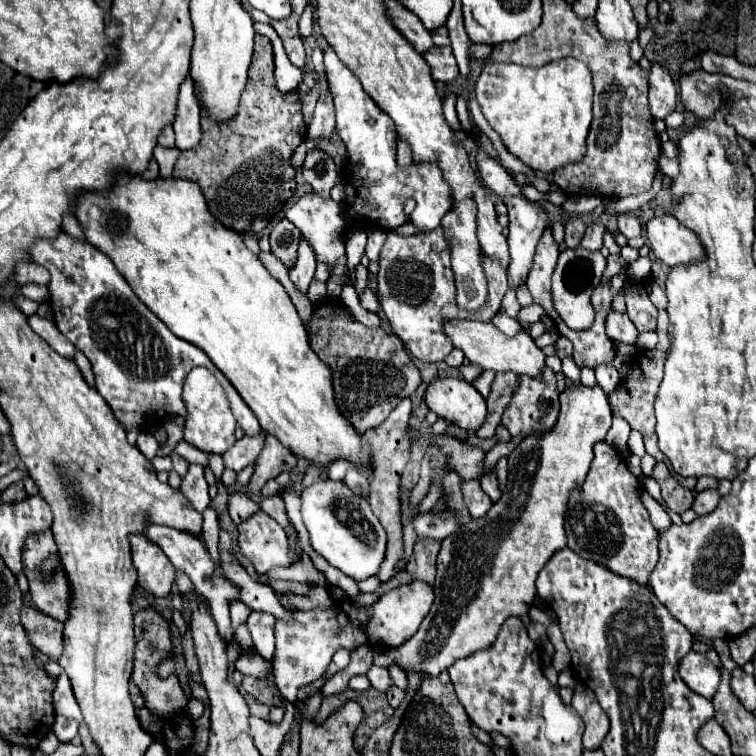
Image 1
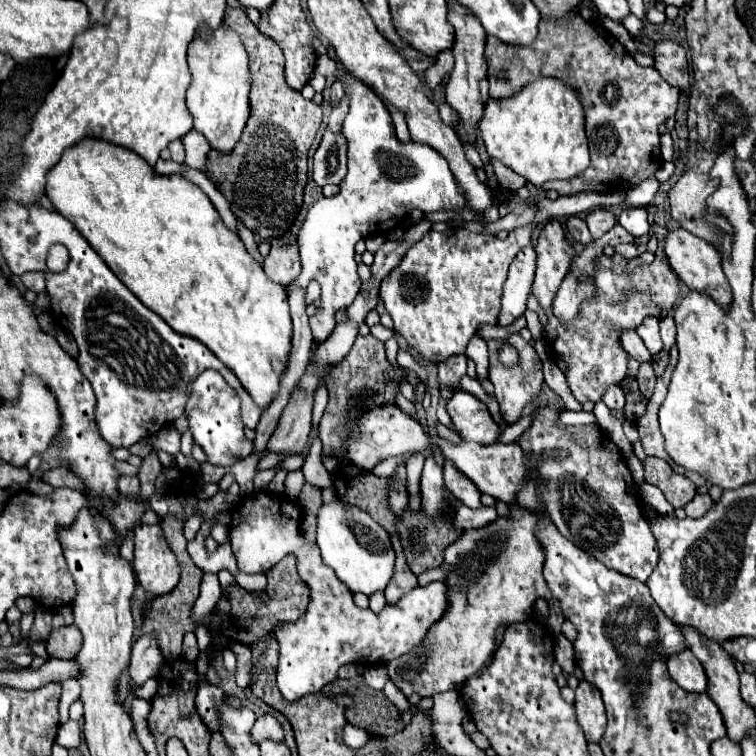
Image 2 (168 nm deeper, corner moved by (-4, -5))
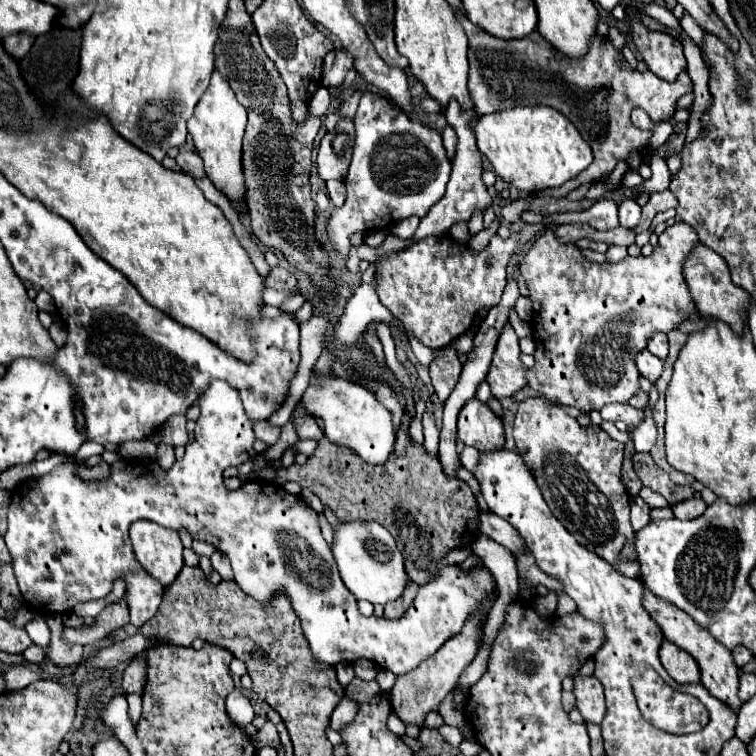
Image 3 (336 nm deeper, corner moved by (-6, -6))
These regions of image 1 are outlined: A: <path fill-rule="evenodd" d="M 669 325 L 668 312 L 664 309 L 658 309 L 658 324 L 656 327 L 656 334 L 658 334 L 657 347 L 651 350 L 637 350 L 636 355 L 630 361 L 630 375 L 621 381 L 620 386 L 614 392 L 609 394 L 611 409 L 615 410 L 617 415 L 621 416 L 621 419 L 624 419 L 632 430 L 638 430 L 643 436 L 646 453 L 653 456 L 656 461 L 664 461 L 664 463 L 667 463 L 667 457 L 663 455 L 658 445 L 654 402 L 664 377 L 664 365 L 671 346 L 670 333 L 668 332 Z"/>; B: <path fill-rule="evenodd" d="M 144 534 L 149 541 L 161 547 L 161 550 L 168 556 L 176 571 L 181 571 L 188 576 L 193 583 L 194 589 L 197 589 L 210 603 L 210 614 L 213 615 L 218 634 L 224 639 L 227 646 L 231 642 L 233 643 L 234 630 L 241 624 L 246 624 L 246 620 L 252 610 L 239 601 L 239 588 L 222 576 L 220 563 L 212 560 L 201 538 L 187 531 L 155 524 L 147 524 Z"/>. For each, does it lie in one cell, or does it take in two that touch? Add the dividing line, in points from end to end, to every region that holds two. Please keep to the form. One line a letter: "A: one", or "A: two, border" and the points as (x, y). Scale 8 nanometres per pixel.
A: one
B: two, border (238, 601), (234, 600), (228, 606), (231, 626), (234, 629)

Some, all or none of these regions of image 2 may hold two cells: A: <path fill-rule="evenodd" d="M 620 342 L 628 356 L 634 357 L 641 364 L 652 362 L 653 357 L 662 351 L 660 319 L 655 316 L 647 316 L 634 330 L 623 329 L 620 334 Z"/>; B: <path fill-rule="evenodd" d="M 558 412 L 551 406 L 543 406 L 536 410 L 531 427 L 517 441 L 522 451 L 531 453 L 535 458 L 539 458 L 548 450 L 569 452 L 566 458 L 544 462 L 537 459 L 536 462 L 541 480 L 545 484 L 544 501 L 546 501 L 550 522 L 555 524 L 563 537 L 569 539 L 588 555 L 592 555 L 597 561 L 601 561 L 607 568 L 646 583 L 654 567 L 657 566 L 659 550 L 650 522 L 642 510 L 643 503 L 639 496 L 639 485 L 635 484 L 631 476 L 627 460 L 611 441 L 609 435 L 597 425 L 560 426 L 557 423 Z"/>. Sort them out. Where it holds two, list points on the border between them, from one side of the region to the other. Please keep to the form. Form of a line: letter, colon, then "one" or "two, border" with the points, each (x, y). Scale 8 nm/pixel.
A: two, border (635, 330), (644, 344), (652, 357)
B: one

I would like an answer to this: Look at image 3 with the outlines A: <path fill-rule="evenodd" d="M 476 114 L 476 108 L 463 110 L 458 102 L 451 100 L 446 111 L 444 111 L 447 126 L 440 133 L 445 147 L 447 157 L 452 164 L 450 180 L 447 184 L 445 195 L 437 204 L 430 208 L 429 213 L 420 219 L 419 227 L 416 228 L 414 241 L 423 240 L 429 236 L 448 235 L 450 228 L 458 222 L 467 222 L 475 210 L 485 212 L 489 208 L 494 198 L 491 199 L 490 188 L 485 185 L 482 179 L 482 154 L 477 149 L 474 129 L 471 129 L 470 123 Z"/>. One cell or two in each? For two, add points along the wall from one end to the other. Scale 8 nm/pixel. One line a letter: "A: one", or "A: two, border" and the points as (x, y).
A: two, border (448, 124), (454, 129), (457, 137), (456, 150), (451, 160)

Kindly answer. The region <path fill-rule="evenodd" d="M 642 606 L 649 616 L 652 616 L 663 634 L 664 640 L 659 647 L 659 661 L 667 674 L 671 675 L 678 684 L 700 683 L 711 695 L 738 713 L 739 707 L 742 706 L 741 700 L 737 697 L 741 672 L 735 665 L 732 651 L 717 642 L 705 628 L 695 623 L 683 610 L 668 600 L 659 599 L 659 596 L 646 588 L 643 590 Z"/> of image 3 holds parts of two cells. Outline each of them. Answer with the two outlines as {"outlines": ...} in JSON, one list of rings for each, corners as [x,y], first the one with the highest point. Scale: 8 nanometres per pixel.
{"outlines":[[[[646,588],[643,590],[642,606],[647,610],[649,616],[652,616],[655,624],[659,626],[664,639],[683,648],[697,662],[700,671],[700,685],[703,685],[711,695],[738,713],[739,707],[742,706],[741,700],[737,697],[741,672],[739,667],[735,665],[732,651],[717,642],[705,628],[695,623],[683,610],[675,607],[668,600],[659,599],[659,596]]],[[[667,639],[659,647],[659,661],[678,684],[700,683],[699,666],[694,658]]]]}

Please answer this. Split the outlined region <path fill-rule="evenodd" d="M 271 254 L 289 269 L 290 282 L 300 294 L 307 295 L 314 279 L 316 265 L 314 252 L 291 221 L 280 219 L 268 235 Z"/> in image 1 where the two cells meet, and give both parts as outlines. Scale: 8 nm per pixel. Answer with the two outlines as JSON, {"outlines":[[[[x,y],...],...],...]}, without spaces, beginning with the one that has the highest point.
{"outlines":[[[[280,219],[274,225],[268,235],[271,254],[279,259],[287,269],[293,267],[298,258],[298,246],[302,240],[302,234],[291,221]]],[[[304,239],[298,246],[298,258],[292,268],[289,269],[290,282],[294,289],[300,294],[307,295],[311,281],[314,279],[316,265],[318,265],[314,252],[310,249],[308,242]]]]}

